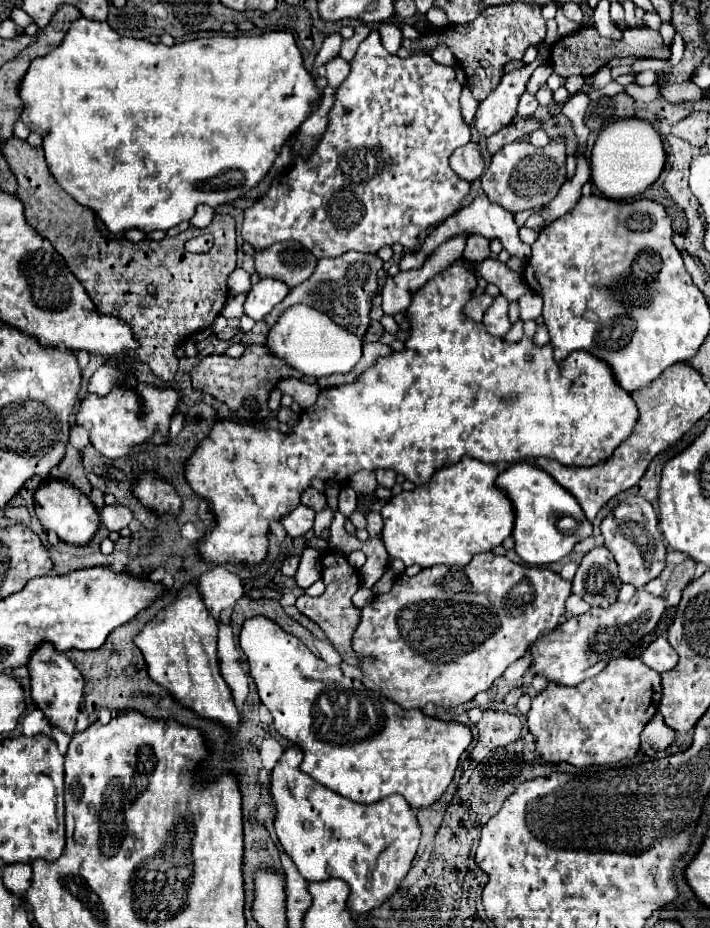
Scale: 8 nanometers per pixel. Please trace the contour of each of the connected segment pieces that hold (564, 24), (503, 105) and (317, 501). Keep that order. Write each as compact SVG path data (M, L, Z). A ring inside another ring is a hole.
M561 12L557 14L557 26L559 26L559 34L561 36L571 36L571 34L575 34L577 32L577 24L575 22L569 22Z
M543 42L539 44L538 50L537 58L529 66L505 74L501 78L501 84L479 104L475 116L475 128L481 136L493 136L503 126L515 120L517 104L521 94L525 92L527 80L538 66L547 61L551 47Z
M307 488L307 490L301 492L301 504L307 504L307 506L315 508L315 512L319 512L319 510L325 508L327 500L325 500L325 496L323 496L321 492L317 492L315 488Z

